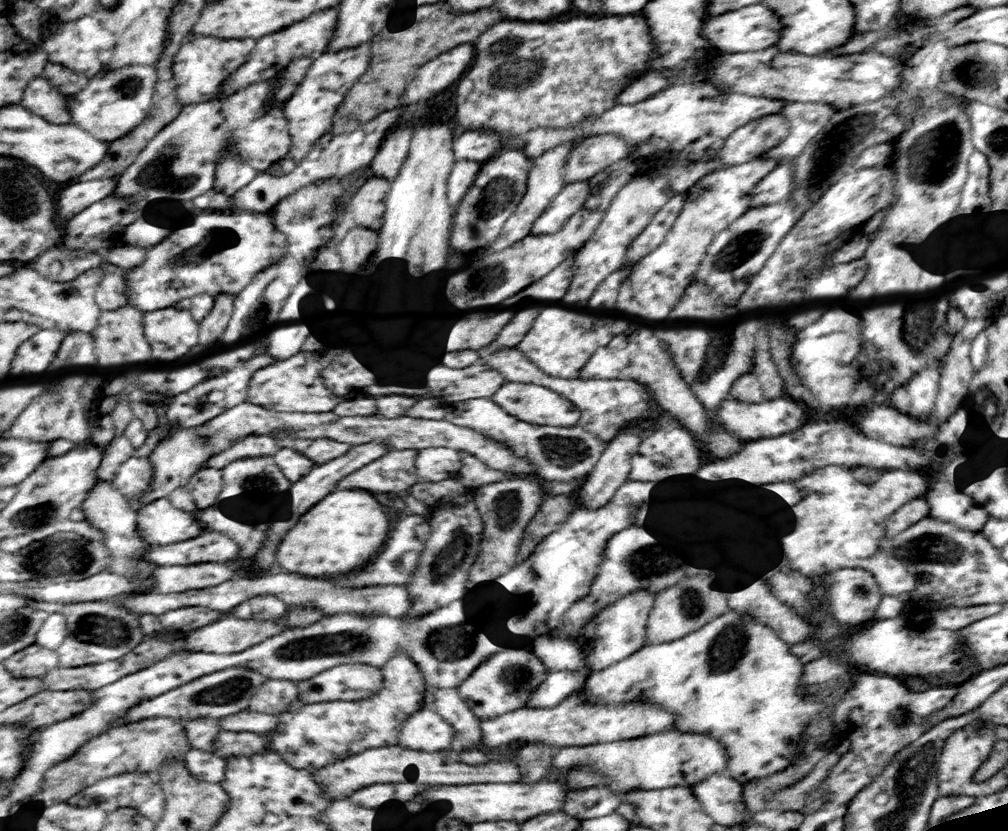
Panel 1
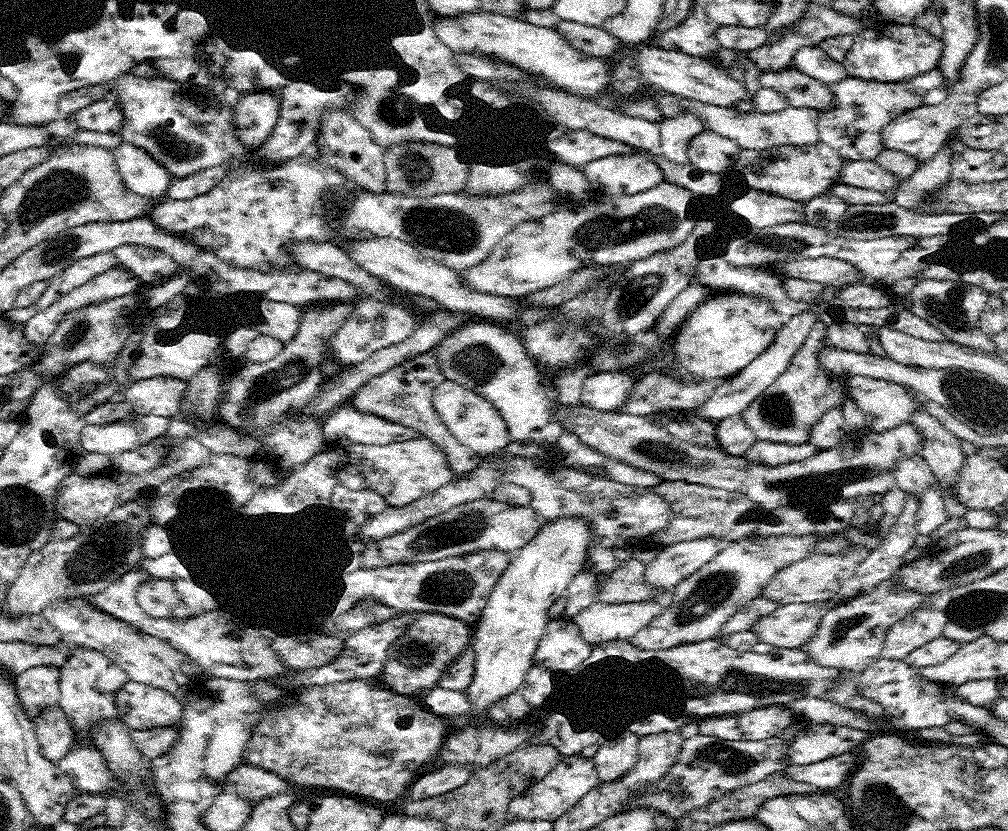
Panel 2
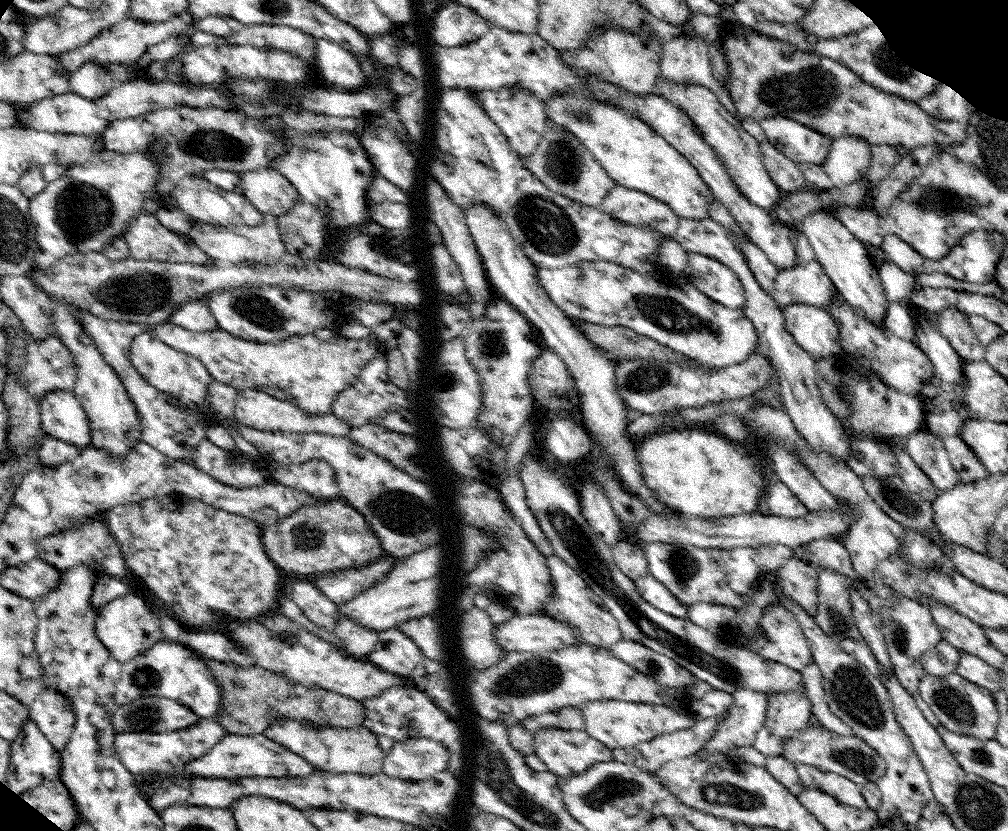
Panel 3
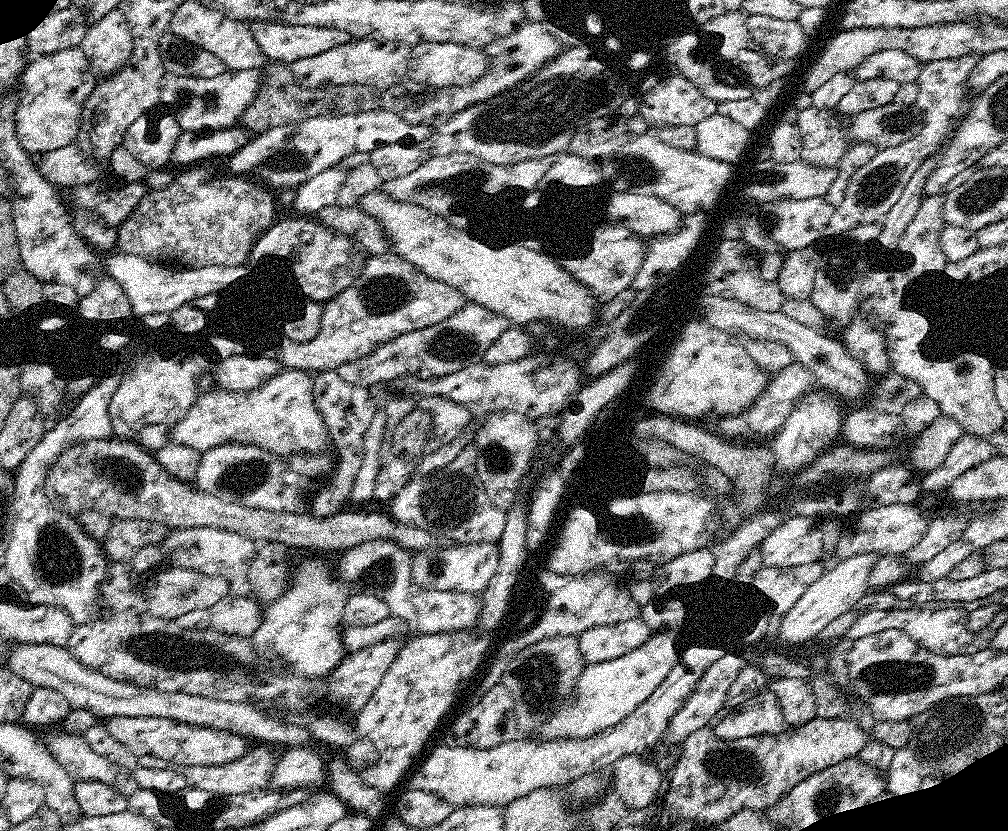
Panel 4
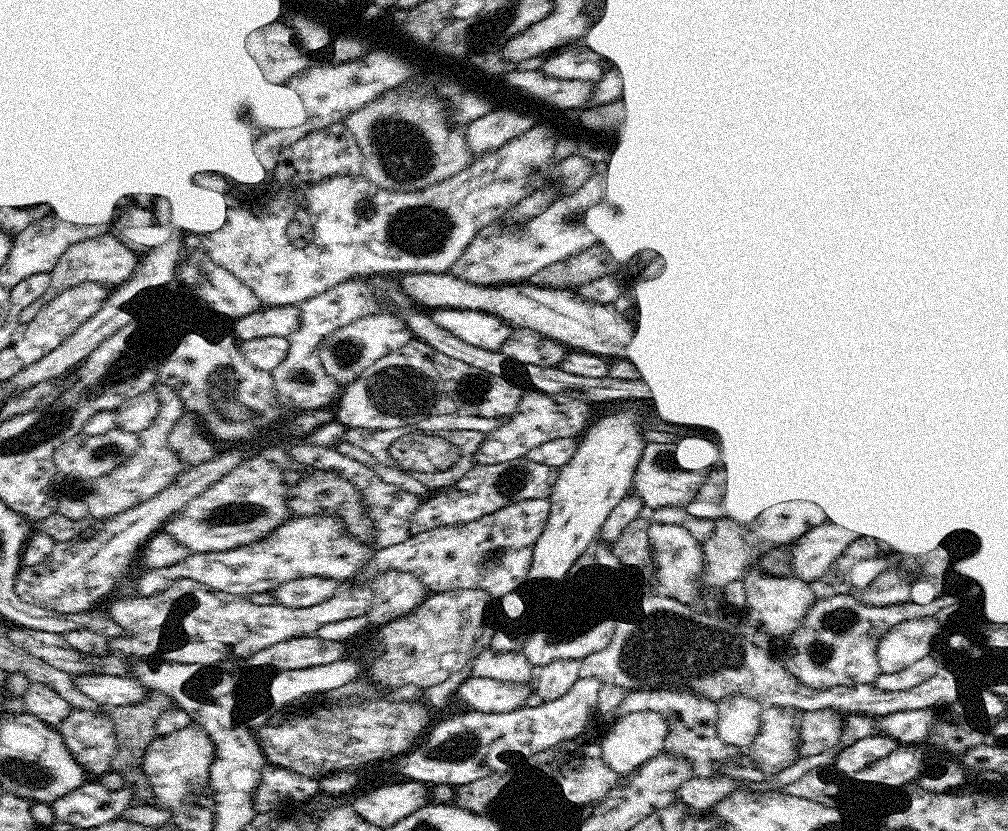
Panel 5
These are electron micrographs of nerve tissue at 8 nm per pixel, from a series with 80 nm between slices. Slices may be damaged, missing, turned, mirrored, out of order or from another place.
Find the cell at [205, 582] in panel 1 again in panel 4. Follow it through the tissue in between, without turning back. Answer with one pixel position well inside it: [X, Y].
[793, 280]

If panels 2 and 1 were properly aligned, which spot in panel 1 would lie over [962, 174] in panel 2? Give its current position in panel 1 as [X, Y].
[131, 773]

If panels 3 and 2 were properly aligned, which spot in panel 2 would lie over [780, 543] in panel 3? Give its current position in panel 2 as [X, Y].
[818, 326]

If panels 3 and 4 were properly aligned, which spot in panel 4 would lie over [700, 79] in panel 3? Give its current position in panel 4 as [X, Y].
[657, 778]

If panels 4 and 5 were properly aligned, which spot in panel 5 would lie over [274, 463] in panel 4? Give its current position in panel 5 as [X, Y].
[265, 509]

